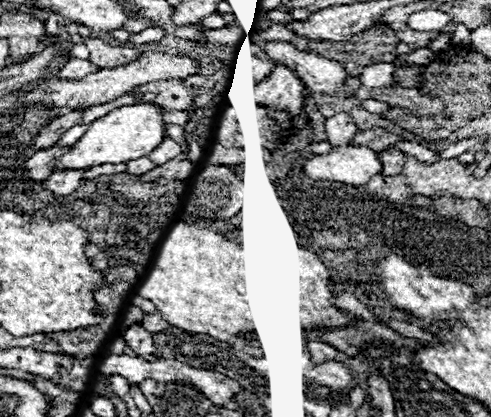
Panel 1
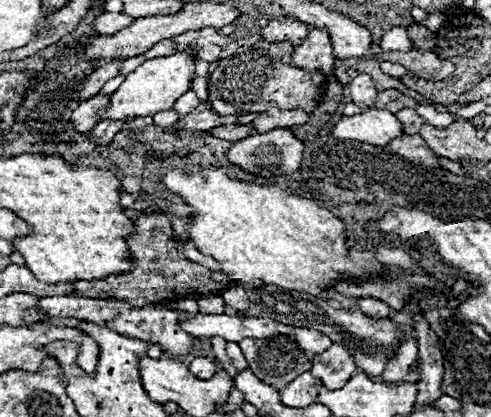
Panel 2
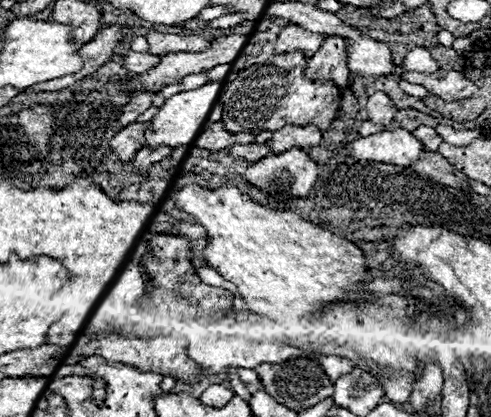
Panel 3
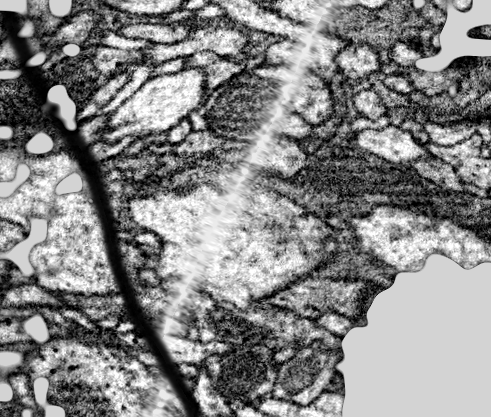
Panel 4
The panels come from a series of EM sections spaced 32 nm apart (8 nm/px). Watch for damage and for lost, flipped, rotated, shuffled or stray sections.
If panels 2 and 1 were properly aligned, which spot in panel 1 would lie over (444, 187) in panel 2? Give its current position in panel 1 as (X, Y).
(419, 226)

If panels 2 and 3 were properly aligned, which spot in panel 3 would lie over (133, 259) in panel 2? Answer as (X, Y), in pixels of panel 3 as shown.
(155, 286)

